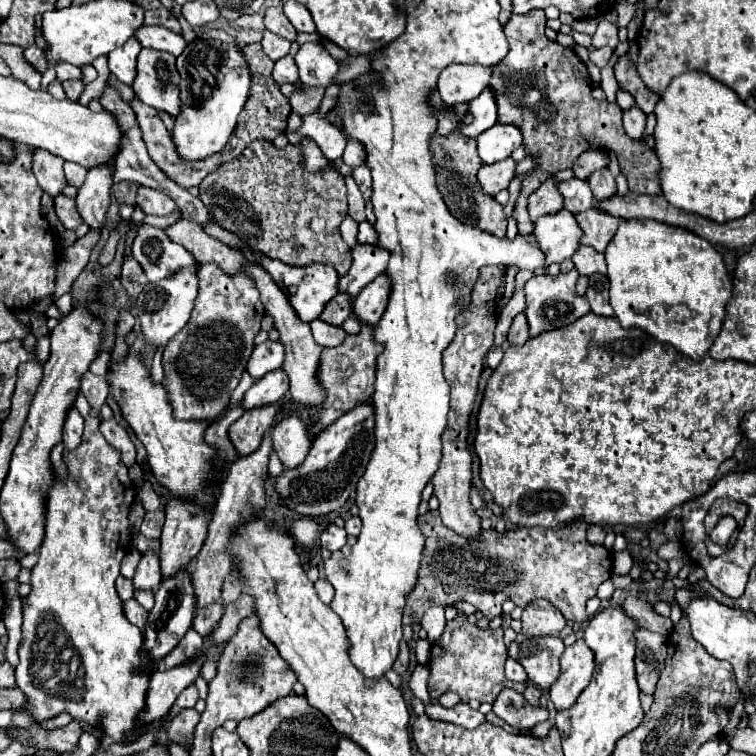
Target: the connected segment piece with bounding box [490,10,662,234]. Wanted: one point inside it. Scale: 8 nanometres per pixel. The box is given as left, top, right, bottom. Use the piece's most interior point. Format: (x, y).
(542, 87)

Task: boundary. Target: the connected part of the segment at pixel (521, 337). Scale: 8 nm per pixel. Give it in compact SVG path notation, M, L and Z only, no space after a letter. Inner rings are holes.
M520 312L520 314L514 318L512 326L510 326L508 340L510 340L510 344L518 344L518 346L522 346L528 338L530 338L530 334L528 334L528 328L526 328L526 314Z

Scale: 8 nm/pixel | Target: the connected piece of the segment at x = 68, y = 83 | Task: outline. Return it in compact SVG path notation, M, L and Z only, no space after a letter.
M64 80L62 82L62 86L64 86L64 90L66 90L66 96L70 98L70 100L78 100L78 96L82 94L82 90L84 90L84 82L82 80Z

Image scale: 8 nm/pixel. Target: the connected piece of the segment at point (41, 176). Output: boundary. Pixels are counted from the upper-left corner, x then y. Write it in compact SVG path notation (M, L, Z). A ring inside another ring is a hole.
M40 148L34 150L32 172L38 180L38 186L50 196L62 194L62 190L68 186L62 166L64 166L64 160L60 156L54 156L50 152L42 152Z

